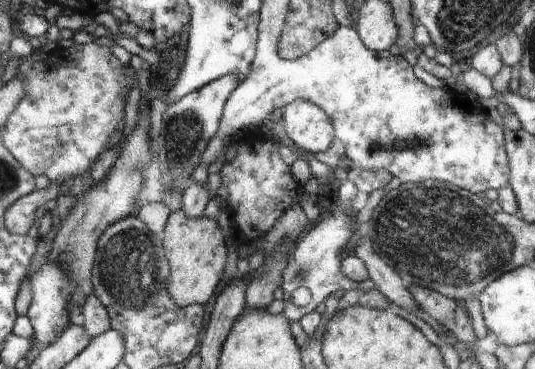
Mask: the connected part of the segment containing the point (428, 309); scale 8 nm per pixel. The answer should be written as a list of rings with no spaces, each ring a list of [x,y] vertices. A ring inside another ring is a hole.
[[[410,285],[406,287],[412,294],[412,300],[436,322],[440,322],[453,333],[455,339],[460,342],[471,343],[478,338],[472,328],[472,320],[468,318],[466,309],[462,308],[462,303],[448,298],[424,286]]]

